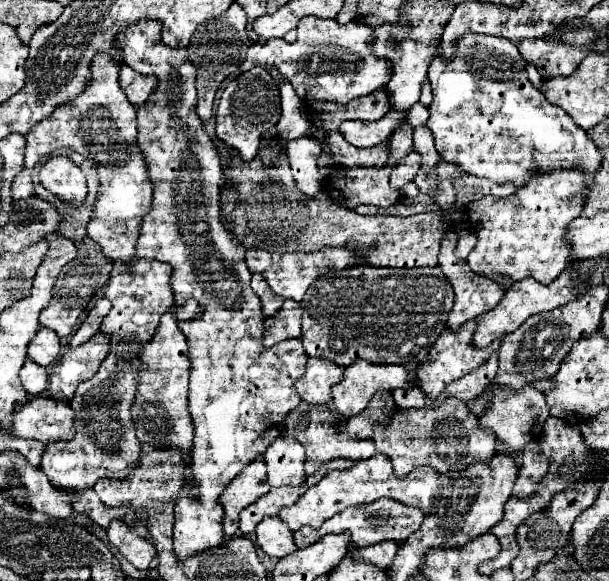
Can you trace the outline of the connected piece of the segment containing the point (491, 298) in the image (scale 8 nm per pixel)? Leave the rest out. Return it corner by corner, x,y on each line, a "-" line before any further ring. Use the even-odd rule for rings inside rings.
449,230
449,234
443,234
443,240
441,240
441,252
439,252
439,268
443,270
443,274
449,278
453,290
455,290
455,304
453,304
453,310
449,312
449,318
447,318
447,328
451,330
457,330
461,324
465,324
467,320
475,320
479,318
481,314
493,310
499,300
503,298
503,290
499,290
499,286
495,286
495,282
491,282
489,278
483,278
481,274
471,274
471,268
467,266
465,260
459,260
455,258
455,246
457,246
457,232
455,230

